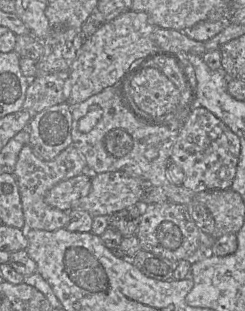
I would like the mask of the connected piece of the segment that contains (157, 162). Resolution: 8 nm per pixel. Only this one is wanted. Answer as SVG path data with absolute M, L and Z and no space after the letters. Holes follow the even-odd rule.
M110 86L89 97L82 103L72 106L72 145L83 157L86 170L91 174L110 171L124 171L143 180L143 182L162 189L167 202L188 205L194 200L195 192L183 185L174 185L167 177L171 149L178 137L179 130L169 125L181 121L185 115L165 125L152 125L132 111L126 104L124 93L117 86ZM112 129L123 129L133 140L131 151L116 158L109 154L104 145L105 135Z

